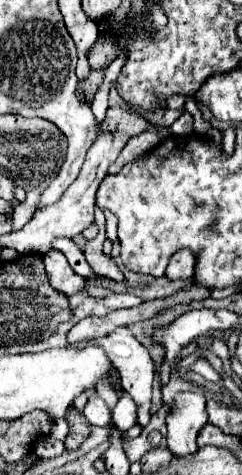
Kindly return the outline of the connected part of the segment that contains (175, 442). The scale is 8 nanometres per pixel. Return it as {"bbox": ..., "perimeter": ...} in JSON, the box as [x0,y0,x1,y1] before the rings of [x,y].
{"bbox":[168,393,206,457],"perimeter":[[[196,393],[176,395],[176,405],[170,409],[168,423],[168,449],[176,457],[186,457],[196,453],[196,435],[206,425],[206,405],[204,397]]]}

